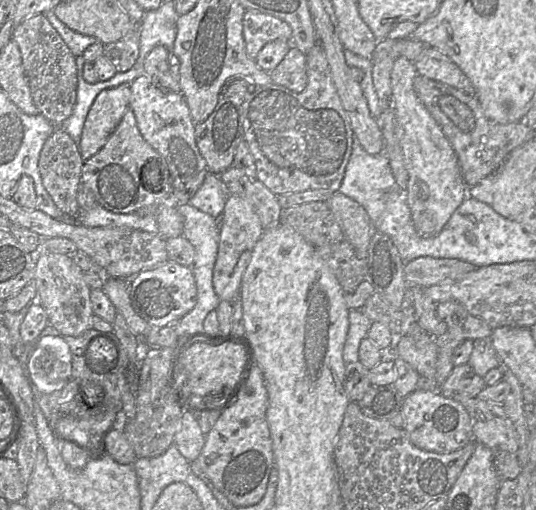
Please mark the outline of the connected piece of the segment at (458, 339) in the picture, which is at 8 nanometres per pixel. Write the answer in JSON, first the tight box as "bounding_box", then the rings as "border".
{"bounding_box":[417,301,493,391],"border":[[[456,301],[436,303],[438,317],[447,325],[445,333],[434,337],[438,349],[434,378],[420,376],[417,390],[439,391],[453,368],[453,353],[465,340],[490,338],[493,329],[481,318],[471,315]]]}

